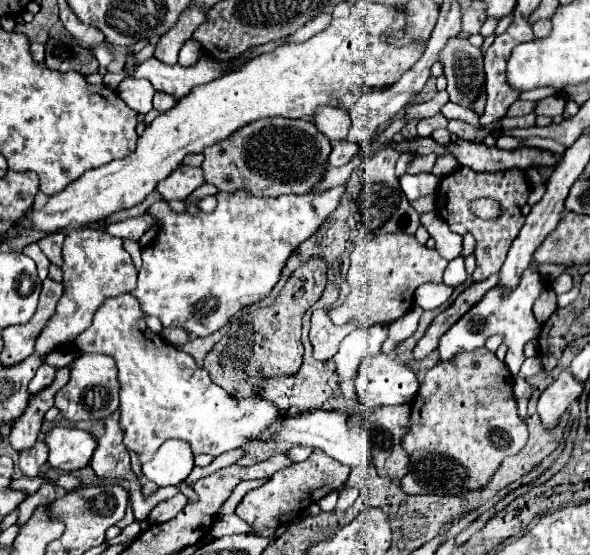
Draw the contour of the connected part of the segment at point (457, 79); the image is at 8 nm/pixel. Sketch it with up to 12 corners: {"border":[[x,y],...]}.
{"border":[[450,37],[438,55],[452,103],[484,85],[482,51]]}

